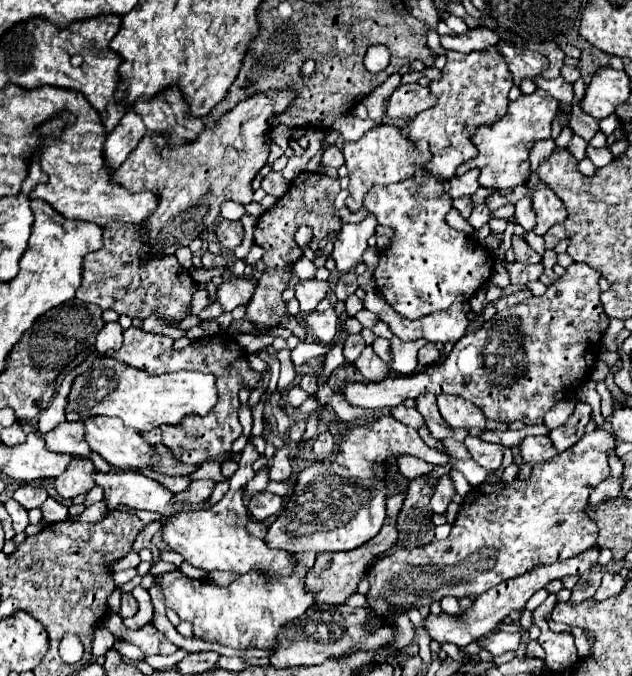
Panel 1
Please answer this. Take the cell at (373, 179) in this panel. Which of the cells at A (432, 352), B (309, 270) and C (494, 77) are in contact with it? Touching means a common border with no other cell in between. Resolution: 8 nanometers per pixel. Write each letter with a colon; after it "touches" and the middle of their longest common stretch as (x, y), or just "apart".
A: apart
B: apart
C: touches (417, 140)

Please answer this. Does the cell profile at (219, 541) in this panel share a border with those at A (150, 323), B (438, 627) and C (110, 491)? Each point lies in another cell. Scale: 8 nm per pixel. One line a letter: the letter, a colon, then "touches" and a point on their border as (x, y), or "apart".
A: apart
B: apart
C: touches (175, 512)

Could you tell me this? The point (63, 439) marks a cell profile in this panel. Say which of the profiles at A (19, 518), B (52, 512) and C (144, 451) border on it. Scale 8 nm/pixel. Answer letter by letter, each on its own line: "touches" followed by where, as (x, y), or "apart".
A: apart
B: apart
C: touches (84, 436)

